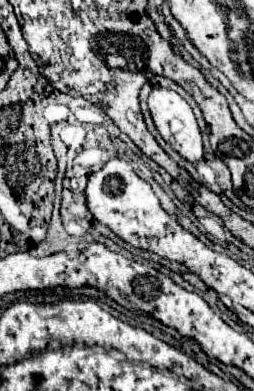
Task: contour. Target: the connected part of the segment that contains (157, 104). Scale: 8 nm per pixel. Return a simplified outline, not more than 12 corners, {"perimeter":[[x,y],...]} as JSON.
{"perimeter":[[152,89],[148,109],[164,141],[184,159],[202,159],[190,105]]}

